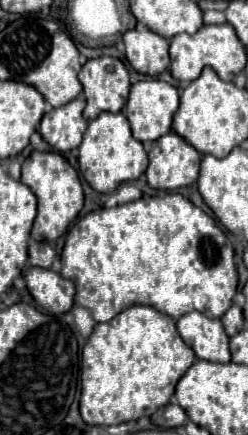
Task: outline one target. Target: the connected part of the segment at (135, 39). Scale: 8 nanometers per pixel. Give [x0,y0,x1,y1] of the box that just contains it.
[123,28,169,76]

